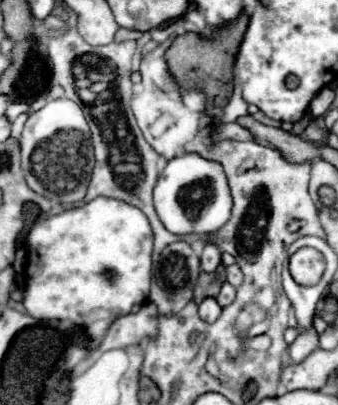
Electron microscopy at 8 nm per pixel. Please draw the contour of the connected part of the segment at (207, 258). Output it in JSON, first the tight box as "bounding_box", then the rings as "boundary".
{"bounding_box":[201,244,221,272],"boundary":[[[207,244],[201,254],[201,270],[215,272],[219,264],[221,264],[221,250],[215,244]]]}

